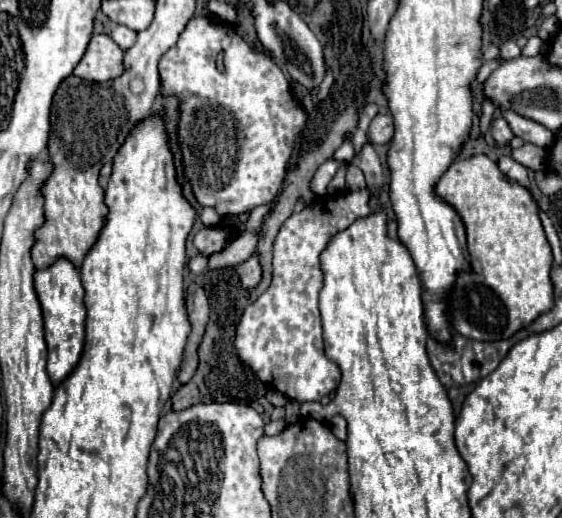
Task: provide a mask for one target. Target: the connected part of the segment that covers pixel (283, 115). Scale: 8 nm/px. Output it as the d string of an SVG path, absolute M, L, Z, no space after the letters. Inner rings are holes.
M196 16L188 22L186 30L180 34L180 40L176 42L176 46L172 46L158 62L158 72L160 72L160 94L162 96L174 96L178 98L178 116L180 116L180 122L178 122L178 144L180 144L180 152L182 152L182 166L184 166L184 178L190 182L192 186L192 194L196 198L196 202L200 206L212 206L220 216L238 216L238 214L248 214L252 212L256 206L262 206L262 204L268 204L276 198L276 194L280 192L282 188L282 182L284 182L284 176L286 176L286 166L288 166L288 160L292 156L292 146L294 146L294 140L296 136L302 132L304 128L304 122L306 122L306 112L304 108L296 102L296 98L292 96L290 92L290 84L284 76L284 72L276 66L276 62L262 54L262 52L254 52L246 42L244 38L228 24L228 22L212 22L208 20L206 16ZM210 44L220 44L220 52L224 52L224 72L220 72L216 68L216 56L210 54Z

